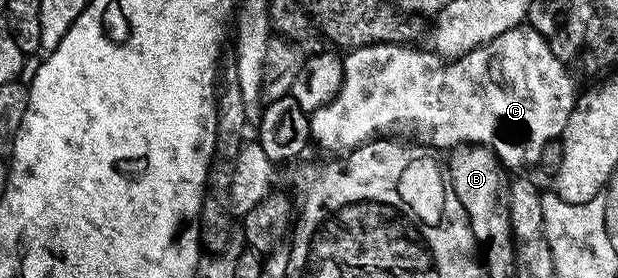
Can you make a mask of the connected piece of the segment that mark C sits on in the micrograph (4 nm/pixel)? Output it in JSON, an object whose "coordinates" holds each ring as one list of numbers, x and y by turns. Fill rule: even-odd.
{"coordinates":[[525,23,516,26,514,29,507,29,502,35,495,37,493,41,488,41,484,45,479,45,474,51,459,54,455,59,449,60,452,61,449,65,439,65,436,62,439,61,437,54,431,51,425,51,423,48,421,48,422,50,412,48,416,47,405,47,403,44,393,43,391,45,363,45,360,49,351,50,343,58,344,78,340,84,340,90,336,92,336,97,328,105,323,105,321,109,310,115,312,122,311,140,315,144,317,141,324,149,333,149,336,155,357,149,359,145,364,145,381,135,391,135,396,139,411,139,420,142,421,145,430,145,437,151,451,151,457,145,469,143,486,145,495,147,495,155,502,162,505,170,520,169,516,171,524,171,527,170,524,169,527,165,535,166,539,162,540,152,546,143,557,140,561,136,563,128,566,127,566,121,570,118,571,109,574,107,578,96,576,81,568,74,571,73,569,66,556,58,548,40,537,29,533,29,531,25]]}

